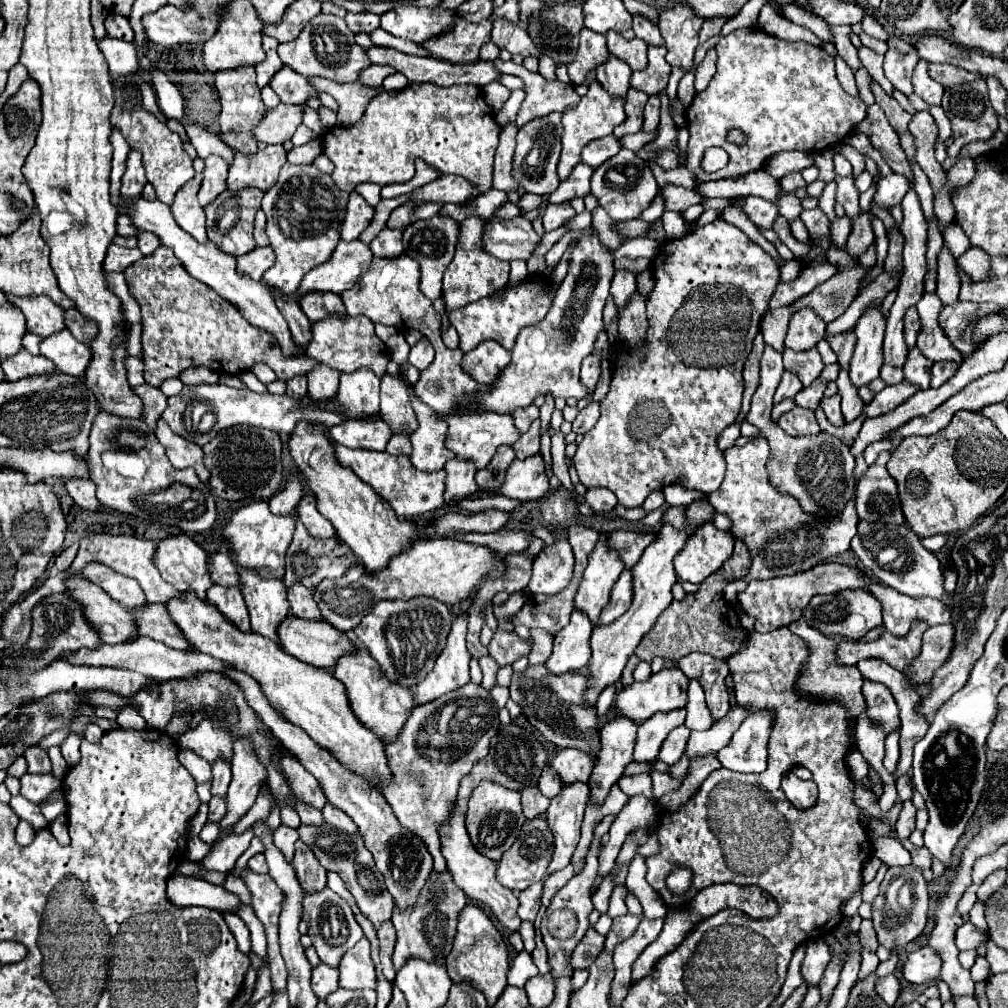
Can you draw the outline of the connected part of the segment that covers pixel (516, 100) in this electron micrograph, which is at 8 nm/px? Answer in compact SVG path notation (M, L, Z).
M521 89L511 91L511 97L505 101L505 105L503 105L499 111L495 111L495 121L497 121L497 125L505 127L505 123L513 123L521 103L523 103L523 91L521 91Z

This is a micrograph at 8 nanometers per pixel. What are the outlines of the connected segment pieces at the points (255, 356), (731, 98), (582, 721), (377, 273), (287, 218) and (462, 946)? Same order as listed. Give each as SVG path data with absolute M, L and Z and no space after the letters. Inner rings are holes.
M163 245L157 247L155 253L141 257L133 265L129 265L125 271L125 277L129 283L131 295L141 305L143 361L145 361L145 381L149 385L159 387L165 379L177 377L183 369L189 369L195 365L205 365L209 369L215 369L219 375L225 375L225 373L239 375L243 371L249 371L249 367L253 367L255 363L267 363L277 373L277 377L283 381L305 375L317 365L315 361L311 361L311 357L305 357L305 355L303 357L285 357L283 351L279 349L275 337L271 337L269 333L263 333L261 329L255 329L253 325L247 325L247 321L243 321L243 317L239 317L239 311L233 305L227 305L227 301L223 301L213 289L207 289L207 285L203 285L201 281L195 281L183 269L183 265L179 265L179 259L173 255L173 251ZM161 325L167 325L169 331L163 331Z
M735 29L735 31L731 31L729 35L725 35L725 37L719 39L719 43L715 45L715 51L717 51L717 73L713 75L709 87L707 87L703 93L697 93L695 99L693 99L693 103L691 103L691 107L687 109L687 129L689 129L689 133L691 133L691 139L689 139L691 153L689 153L689 149L687 149L687 155L689 155L689 157L687 157L685 167L691 169L691 171L697 175L697 179L699 179L701 183L703 183L703 181L713 181L713 179L723 179L723 177L739 177L739 175L745 175L745 173L749 173L749 171L757 171L757 169L761 169L761 167L765 165L767 157L771 157L771 155L775 155L777 151L783 151L783 149L791 149L791 151L823 151L823 149L827 149L827 147L833 147L833 145L841 143L843 137L845 137L847 133L851 133L851 131L857 127L857 123L863 121L863 117L865 117L865 109L867 109L865 103L863 103L859 97L851 97L851 95L847 95L847 93L843 91L843 87L839 85L837 75L835 75L835 61L833 61L823 49L815 49L813 45L807 45L807 43L789 43L789 41L779 39L779 37L771 37L771 35L763 33L761 29ZM731 129L743 131L743 135L747 137L747 141L745 141L743 145L735 145L735 143L727 141L727 133L729 133ZM707 147L721 147L721 149L725 149L725 151L729 153L729 163L727 163L725 169L719 169L719 171L715 171L715 173L705 173L705 171L701 169L701 159L703 159L703 153L705 153Z
M529 665L523 673L513 673L511 677L511 699L523 709L529 723L557 747L575 747L583 751L599 751L599 727L595 709L583 705L583 689L587 689L587 679L577 671L563 675L551 673L545 665Z
M373 257L367 273L363 273L363 277L359 277L359 281L341 295L341 299L351 317L365 315L373 323L393 325L396 329L417 329L433 343L433 347L443 345L441 315L433 309L433 301L423 297L423 293L419 291L419 265L415 265L411 257Z
M291 165L281 167L277 183L263 197L263 211L267 215L267 235L271 249L275 251L275 265L265 271L263 285L277 289L281 295L293 295L299 281L315 265L321 265L331 257L339 243L339 229L343 223L347 193L343 193L331 179L331 175L319 173L315 165Z
M471 903L465 905L463 913L459 913L453 949L447 955L447 971L451 981L473 985L487 997L487 1003L493 1005L507 987L507 969L509 969L509 955L501 933L495 929L495 925L481 907Z

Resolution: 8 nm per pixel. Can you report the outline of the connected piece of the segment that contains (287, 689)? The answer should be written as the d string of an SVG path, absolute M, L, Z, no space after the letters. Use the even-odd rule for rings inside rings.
M183 593L183 599L175 599L167 603L167 609L173 621L179 625L187 641L201 653L207 653L215 659L227 661L237 671L251 675L259 685L275 711L279 711L287 721L307 731L307 735L343 761L343 765L351 767L351 771L367 777L377 789L383 781L387 781L387 757L383 753L383 743L375 733L369 733L367 727L359 723L355 713L349 707L347 693L343 683L337 681L331 671L305 665L293 655L285 653L275 641L259 637L257 633L243 633L229 625L229 621L217 613L211 603L199 601L193 593Z

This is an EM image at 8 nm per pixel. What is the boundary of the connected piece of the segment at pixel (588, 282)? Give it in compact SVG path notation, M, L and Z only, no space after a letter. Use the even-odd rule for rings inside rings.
M583 235L569 263L569 273L557 289L553 305L547 317L533 327L525 327L511 353L511 365L503 371L499 381L491 385L489 391L477 395L477 405L483 411L513 413L517 407L527 407L537 395L551 393L553 397L589 397L587 387L580 381L580 366L583 358L593 351L597 333L603 329L603 307L609 297L609 285L615 275L613 257L607 247L599 243L597 237ZM587 287L587 295L577 297L577 289Z

